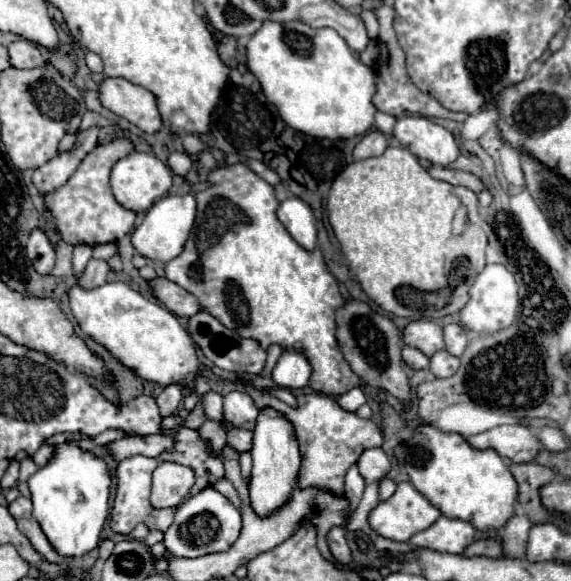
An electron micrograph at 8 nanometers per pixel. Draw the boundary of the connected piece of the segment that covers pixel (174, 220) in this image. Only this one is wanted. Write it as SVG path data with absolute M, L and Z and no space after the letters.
M191 193L187 195L167 195L167 197L161 197L159 201L153 203L153 207L145 213L145 219L143 223L135 229L131 241L133 241L133 247L143 255L143 257L149 257L149 259L155 259L155 261L161 261L161 263L167 263L171 261L173 257L177 257L189 237L189 231L195 223L195 211L197 211L197 201Z

